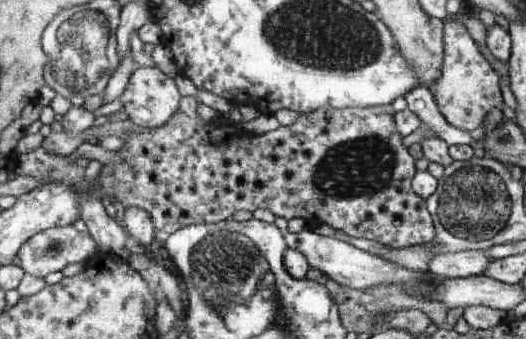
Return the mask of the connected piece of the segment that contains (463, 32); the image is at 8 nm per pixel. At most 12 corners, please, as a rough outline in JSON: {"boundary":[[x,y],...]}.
{"boundary":[[457,19],[444,26],[445,67],[429,89],[446,120],[483,127],[505,107],[501,75]]}

